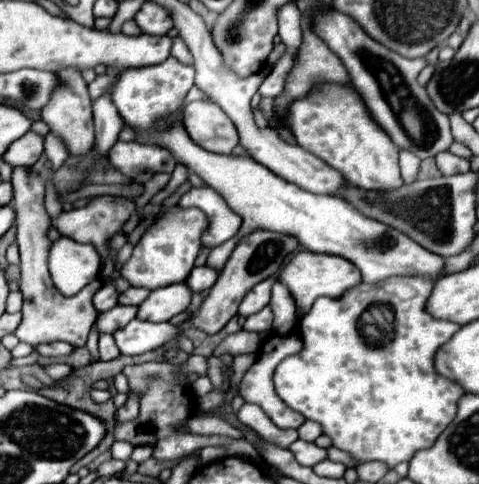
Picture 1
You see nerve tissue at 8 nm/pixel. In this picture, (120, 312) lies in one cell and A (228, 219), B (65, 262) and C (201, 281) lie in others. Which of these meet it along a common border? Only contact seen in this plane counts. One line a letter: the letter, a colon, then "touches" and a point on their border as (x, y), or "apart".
A: apart
B: apart
C: apart

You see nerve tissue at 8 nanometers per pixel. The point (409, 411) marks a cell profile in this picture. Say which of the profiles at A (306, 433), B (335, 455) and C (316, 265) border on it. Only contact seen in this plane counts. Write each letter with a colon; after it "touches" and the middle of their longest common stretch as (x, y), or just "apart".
A: touches (318, 423)
B: touches (345, 452)
C: touches (331, 297)

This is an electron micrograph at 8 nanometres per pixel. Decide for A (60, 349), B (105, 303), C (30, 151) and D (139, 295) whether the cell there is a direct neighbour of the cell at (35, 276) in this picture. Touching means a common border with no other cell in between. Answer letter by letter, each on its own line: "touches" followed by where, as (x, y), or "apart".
A: touches (55, 341)
B: touches (92, 300)
C: touches (21, 167)
D: apart

